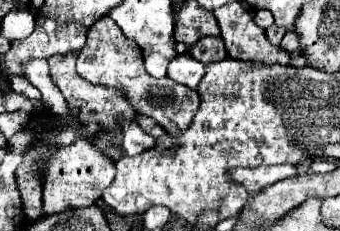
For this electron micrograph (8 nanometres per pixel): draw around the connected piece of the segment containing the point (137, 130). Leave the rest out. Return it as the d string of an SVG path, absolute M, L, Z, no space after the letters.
M118 119L118 125L120 125L120 131L122 131L122 137L124 137L124 141L122 141L122 149L124 149L124 153L126 155L138 155L138 153L142 153L144 149L148 149L148 147L152 147L154 145L154 137L150 137L150 135L146 135L144 131L142 131L142 127L134 121L134 119Z

